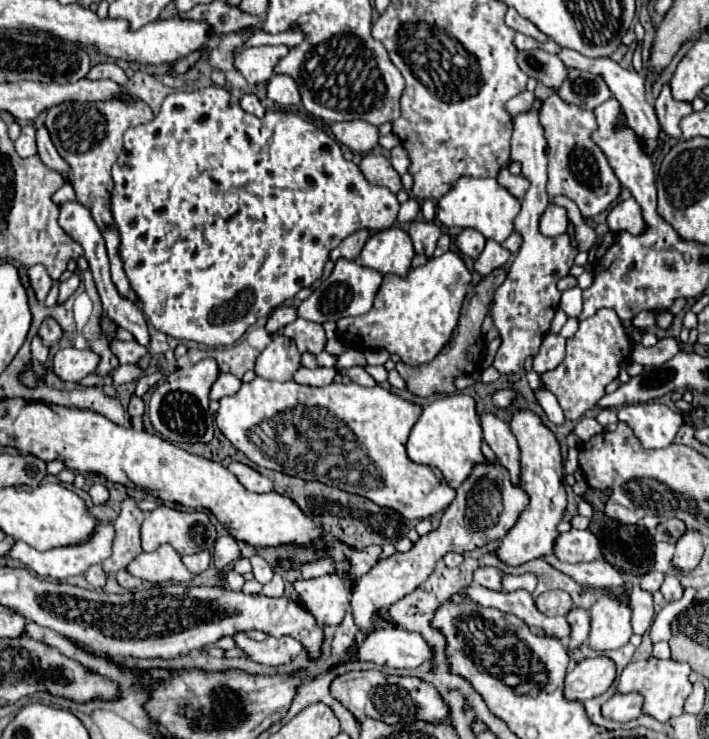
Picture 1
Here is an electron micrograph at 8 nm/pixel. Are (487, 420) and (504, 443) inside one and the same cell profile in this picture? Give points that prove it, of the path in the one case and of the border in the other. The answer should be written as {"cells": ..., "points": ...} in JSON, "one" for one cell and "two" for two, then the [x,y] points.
{"cells":"one","points":[[500,433]]}

